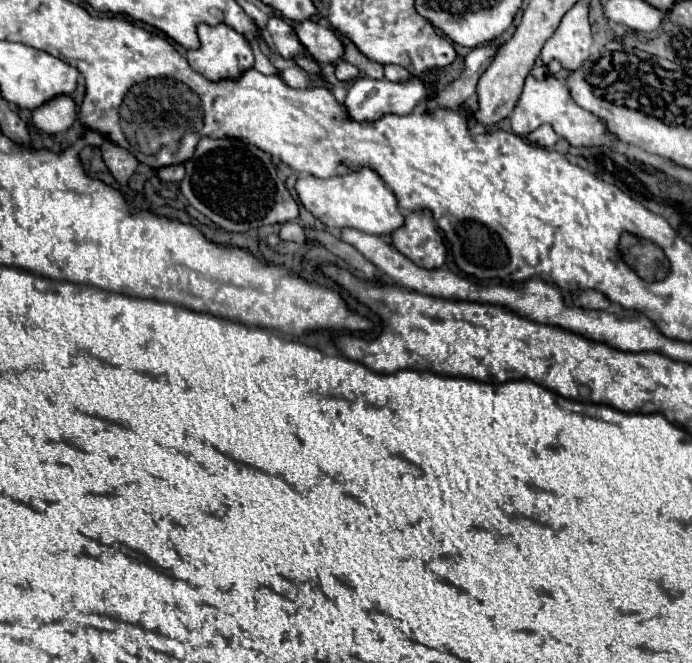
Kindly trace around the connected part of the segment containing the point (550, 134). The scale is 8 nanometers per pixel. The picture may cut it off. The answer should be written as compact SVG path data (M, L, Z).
M543 124L543 126L539 126L535 132L531 132L531 134L527 136L527 140L529 140L531 144L543 146L543 148L551 148L551 146L559 140L559 136L553 132L553 128L551 128L549 124Z

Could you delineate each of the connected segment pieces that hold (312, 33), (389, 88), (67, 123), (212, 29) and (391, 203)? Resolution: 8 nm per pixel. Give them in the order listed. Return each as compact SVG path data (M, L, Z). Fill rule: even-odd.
M307 20L307 22L301 22L295 30L297 30L301 44L309 50L309 54L317 62L337 64L339 60L343 60L345 46L333 28Z
M359 78L353 82L353 86L347 90L347 96L343 100L345 112L349 116L349 120L357 120L357 122L375 122L387 114L411 114L413 108L417 108L419 104L423 104L429 98L427 86L419 80L409 80L407 84L397 84L397 82L389 82L389 80L373 80L373 78Z
M57 96L33 112L33 124L47 134L63 134L75 122L75 102L71 96Z
M201 24L197 28L199 40L201 40L201 48L199 50L189 50L187 52L187 60L191 64L191 68L195 68L195 72L199 72L201 76L205 76L207 80L239 80L239 76L247 70L253 68L253 50L249 46L249 42L237 34L233 28L225 26L225 24L217 24L217 26L209 26L209 24Z
M361 168L359 172L345 174L345 176L333 176L333 178L315 178L315 176L301 176L295 184L295 190L303 202L303 206L319 218L325 226L337 226L337 228L357 228L367 234L387 236L395 232L395 228L403 226L403 212L397 206L397 198L391 192L391 188L385 186L385 182L369 168Z

